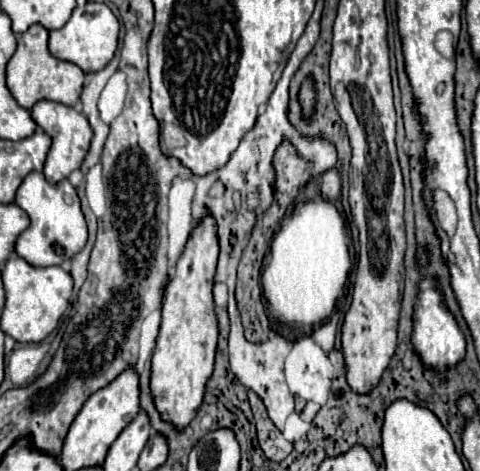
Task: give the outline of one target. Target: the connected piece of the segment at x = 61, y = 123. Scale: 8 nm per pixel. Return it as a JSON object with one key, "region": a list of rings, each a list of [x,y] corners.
{"region":[[[42,100],[42,102],[36,102],[30,110],[34,122],[52,138],[52,146],[50,146],[50,152],[48,152],[48,158],[46,158],[46,164],[44,164],[44,178],[50,182],[50,184],[56,184],[60,182],[62,178],[68,178],[72,170],[78,170],[86,152],[88,152],[88,146],[90,146],[90,140],[92,140],[92,128],[90,124],[86,122],[86,116],[76,112],[72,106],[66,106],[66,104],[60,104],[60,102],[52,102],[52,100]]]}

